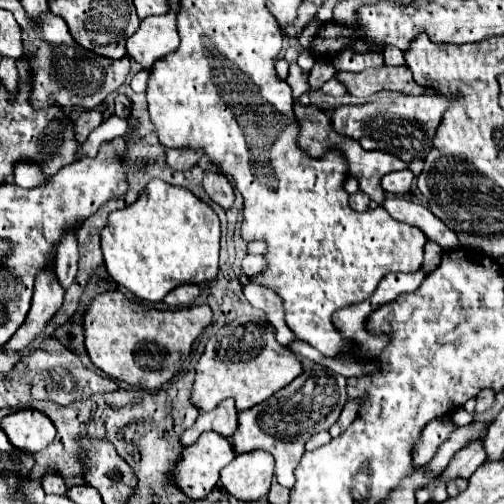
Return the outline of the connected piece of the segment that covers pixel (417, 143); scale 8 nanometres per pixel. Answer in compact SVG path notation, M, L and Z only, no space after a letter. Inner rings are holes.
M425 93L421 97L409 97L409 95L395 95L377 99L365 105L343 105L331 109L331 125L337 133L347 135L367 151L383 149L387 153L397 155L405 163L411 163L415 159L425 159L433 145L433 135L437 131L437 125L441 121L443 111L447 109L449 99L439 97L433 93Z

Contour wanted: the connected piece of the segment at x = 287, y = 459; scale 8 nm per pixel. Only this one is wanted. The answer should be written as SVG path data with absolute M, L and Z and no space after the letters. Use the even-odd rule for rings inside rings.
M313 365L311 371L301 373L287 387L277 391L271 399L239 413L239 429L231 435L231 447L235 453L247 453L253 449L269 451L275 457L275 477L283 487L295 483L295 467L305 453L305 443L313 433L327 431L341 415L347 403L345 377L333 373L325 365Z

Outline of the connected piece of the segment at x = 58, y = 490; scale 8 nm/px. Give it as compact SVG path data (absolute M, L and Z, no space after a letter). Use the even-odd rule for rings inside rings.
M45 471L43 479L41 479L41 485L47 493L55 493L55 495L65 495L67 489L65 489L65 483L63 483L63 477L59 477L59 473L49 473Z

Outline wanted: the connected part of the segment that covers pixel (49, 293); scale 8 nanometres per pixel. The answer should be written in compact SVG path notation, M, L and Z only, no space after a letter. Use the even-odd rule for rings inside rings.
M51 265L51 269L41 269L39 277L35 279L35 293L27 319L15 331L15 337L11 337L11 341L3 347L5 353L15 355L17 351L23 351L41 331L45 331L51 317L63 305L63 293L63 287L59 281L55 281L55 267Z

